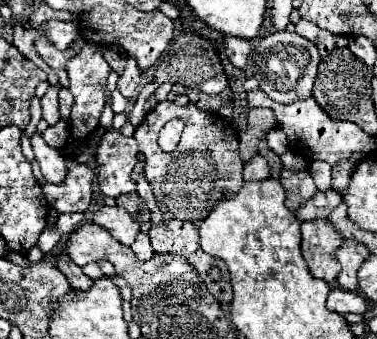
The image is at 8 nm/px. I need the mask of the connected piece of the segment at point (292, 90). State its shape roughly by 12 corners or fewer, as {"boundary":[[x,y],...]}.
{"boundary":[[291,31],[253,41],[251,71],[271,99],[313,93],[317,47]]}

